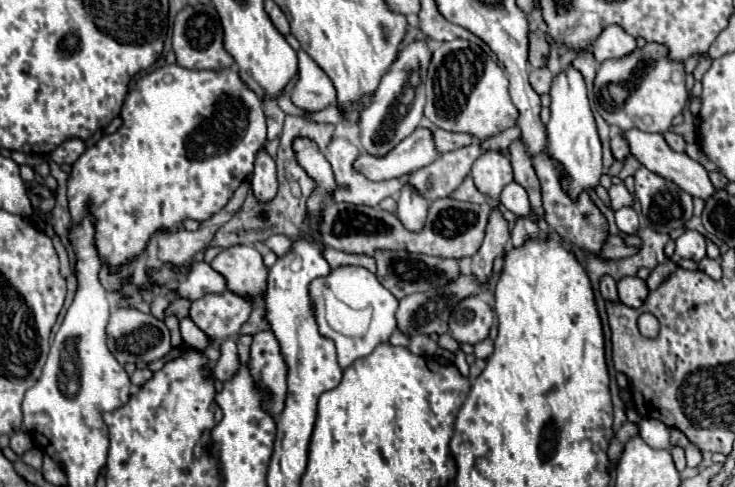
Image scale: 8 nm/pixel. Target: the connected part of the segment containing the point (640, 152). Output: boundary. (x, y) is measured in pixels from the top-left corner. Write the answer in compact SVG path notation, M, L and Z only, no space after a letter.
M631 128L631 130L625 130L623 132L623 138L627 140L629 148L631 148L631 156L635 160L639 160L647 170L667 178L667 180L673 180L679 188L685 188L685 192L689 192L691 196L697 196L697 198L709 198L713 194L713 184L707 176L707 170L693 158L689 158L685 152L675 152L667 146L663 134L649 134L649 132L641 132L637 128Z

